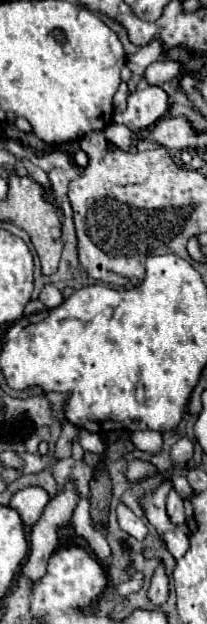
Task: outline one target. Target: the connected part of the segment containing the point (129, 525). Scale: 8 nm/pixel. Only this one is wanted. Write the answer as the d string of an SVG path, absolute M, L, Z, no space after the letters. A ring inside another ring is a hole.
M120 503L116 509L119 526L130 536L143 541L149 531L144 522L137 517L125 504Z

